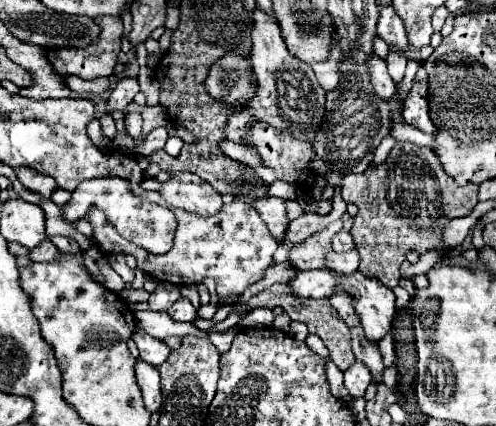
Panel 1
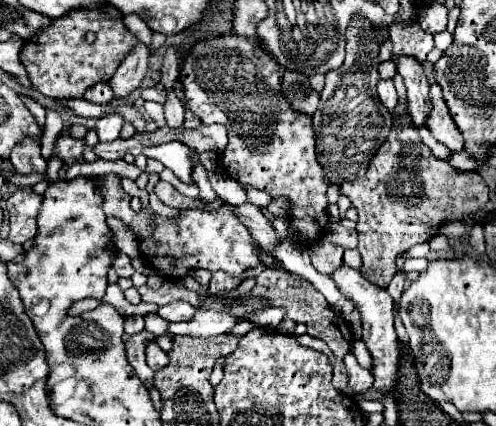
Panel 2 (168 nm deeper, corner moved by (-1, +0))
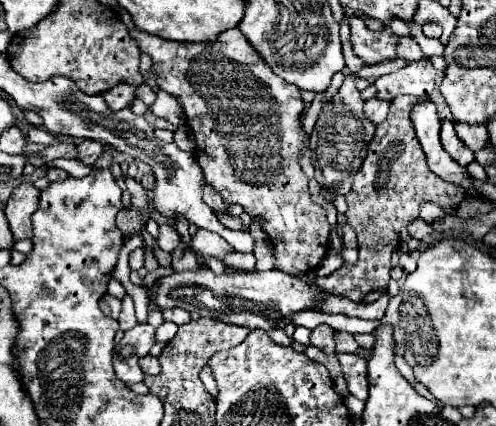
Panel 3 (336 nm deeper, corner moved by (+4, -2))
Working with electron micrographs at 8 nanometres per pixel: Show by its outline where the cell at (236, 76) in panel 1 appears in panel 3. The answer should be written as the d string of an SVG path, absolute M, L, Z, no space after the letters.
M238 27L220 33L216 41L202 43L168 41L156 35L146 35L138 29L134 29L130 35L138 41L138 47L152 57L158 87L176 97L182 105L188 127L192 129L196 141L194 155L204 171L206 183L212 185L226 199L226 203L238 203L250 217L266 219L262 229L268 233L274 245L276 269L286 273L316 269L328 249L330 225L324 209L312 201L308 177L300 167L302 149L308 141L308 133L302 125L304 101L300 97L300 89L274 75Z

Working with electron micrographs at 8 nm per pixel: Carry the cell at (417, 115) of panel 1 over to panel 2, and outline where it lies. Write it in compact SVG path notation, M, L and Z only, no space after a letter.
M437 83L431 85L431 101L433 101L433 111L427 121L429 131L433 133L433 137L439 143L449 147L453 153L463 151L463 135L459 133L455 121L451 119L451 113L443 101L443 95L441 95L441 89Z

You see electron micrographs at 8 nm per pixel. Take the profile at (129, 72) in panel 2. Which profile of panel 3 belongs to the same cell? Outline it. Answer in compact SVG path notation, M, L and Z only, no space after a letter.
M118 83L110 91L104 93L104 101L110 109L118 111L122 107L128 107L130 101L134 99L134 95L136 95L136 85L132 87L130 83Z

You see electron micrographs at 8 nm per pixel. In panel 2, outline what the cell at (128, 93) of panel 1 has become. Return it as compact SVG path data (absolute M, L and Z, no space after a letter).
M113 113L113 115L99 119L95 125L95 131L97 131L99 141L115 141L119 137L121 127L123 127L123 119Z

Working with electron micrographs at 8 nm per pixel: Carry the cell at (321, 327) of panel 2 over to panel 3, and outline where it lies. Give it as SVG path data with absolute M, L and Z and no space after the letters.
M318 325L312 329L310 335L310 343L320 347L326 355L334 355L336 353L336 341L334 341L334 329L330 325Z

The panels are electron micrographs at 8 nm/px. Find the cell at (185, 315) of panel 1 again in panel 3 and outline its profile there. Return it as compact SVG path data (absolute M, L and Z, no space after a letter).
M180 307L164 309L164 311L162 311L162 315L164 315L164 319L166 319L166 321L172 321L172 323L176 323L176 325L184 325L184 323L188 323L188 321L190 321L190 313L188 313L188 311L184 311L184 309L180 309Z

